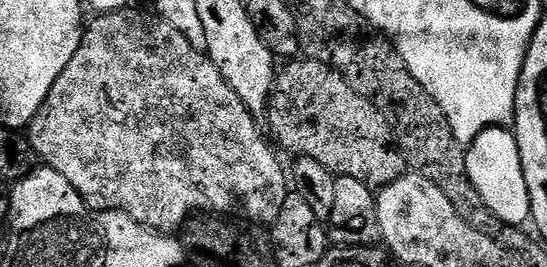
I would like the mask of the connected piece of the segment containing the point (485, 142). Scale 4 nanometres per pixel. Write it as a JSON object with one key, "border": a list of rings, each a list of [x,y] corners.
{"border":[[[489,126],[482,130],[480,136],[476,136],[474,145],[466,150],[466,167],[476,192],[480,192],[480,200],[484,200],[484,204],[488,204],[488,208],[496,216],[500,216],[500,220],[519,228],[525,227],[525,222],[531,221],[528,184],[513,129]]]}

